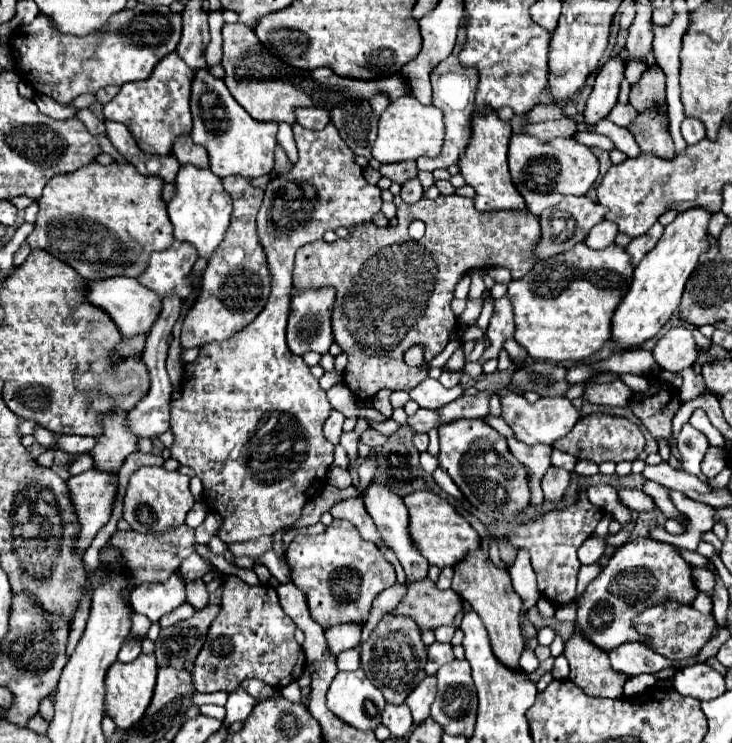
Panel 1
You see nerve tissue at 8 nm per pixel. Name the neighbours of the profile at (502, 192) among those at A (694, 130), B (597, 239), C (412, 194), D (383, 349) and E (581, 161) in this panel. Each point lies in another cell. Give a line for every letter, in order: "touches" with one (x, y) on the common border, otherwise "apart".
A: apart
B: apart
C: apart
D: touches (495, 211)
E: touches (511, 176)

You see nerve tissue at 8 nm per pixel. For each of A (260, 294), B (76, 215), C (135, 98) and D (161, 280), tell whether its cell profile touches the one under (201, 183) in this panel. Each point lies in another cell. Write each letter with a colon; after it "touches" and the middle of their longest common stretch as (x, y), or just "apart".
A: touches (229, 218)
B: touches (169, 222)
C: apart
D: touches (190, 244)

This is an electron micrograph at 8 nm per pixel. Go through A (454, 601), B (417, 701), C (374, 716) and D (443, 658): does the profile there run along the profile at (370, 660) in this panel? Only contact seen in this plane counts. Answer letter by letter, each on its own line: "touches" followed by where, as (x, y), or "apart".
A: touches (408, 616)
B: touches (415, 688)
C: touches (373, 684)
D: touches (426, 661)

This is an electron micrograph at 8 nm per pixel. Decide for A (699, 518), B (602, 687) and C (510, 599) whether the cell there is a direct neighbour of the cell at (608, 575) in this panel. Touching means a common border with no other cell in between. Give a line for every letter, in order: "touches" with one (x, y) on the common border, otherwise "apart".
A: touches (663, 542)
B: touches (591, 640)
C: apart

